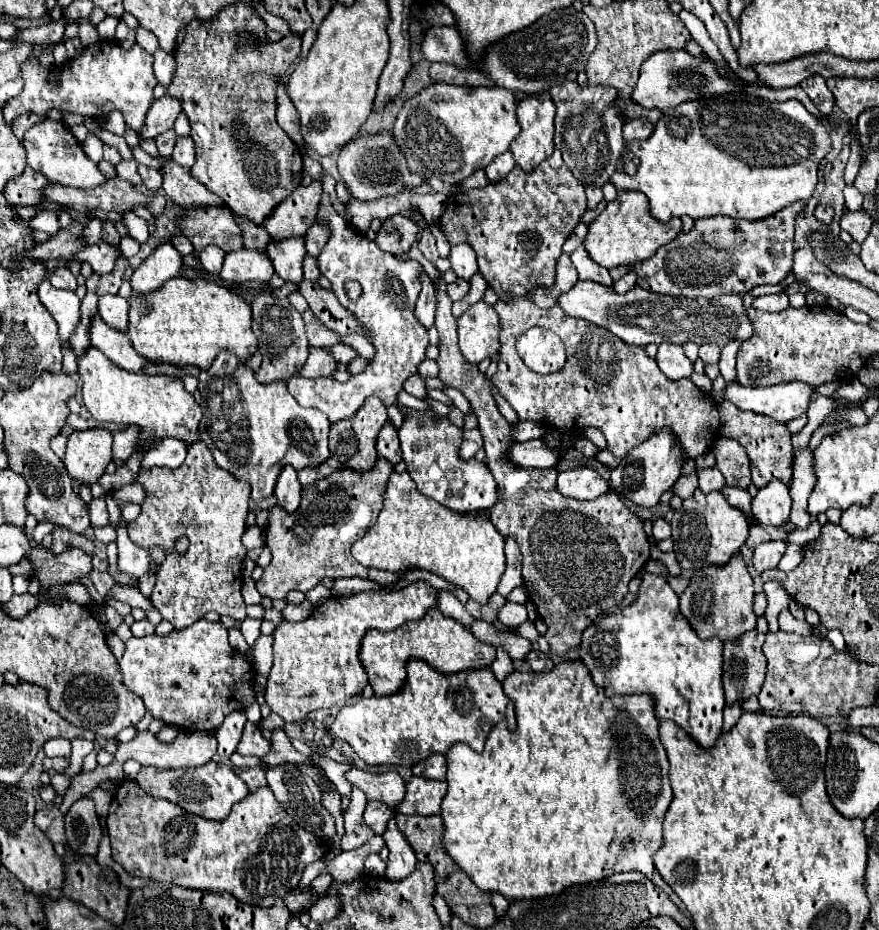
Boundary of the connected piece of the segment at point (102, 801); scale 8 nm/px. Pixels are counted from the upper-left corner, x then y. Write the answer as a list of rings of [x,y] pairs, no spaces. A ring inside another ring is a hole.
[[[102,789],[90,791],[88,797],[94,799],[94,803],[96,803],[96,813],[98,813],[100,817],[106,817],[106,815],[108,815],[108,807],[110,807],[110,799],[112,799],[112,797],[110,797],[106,791],[102,791]]]

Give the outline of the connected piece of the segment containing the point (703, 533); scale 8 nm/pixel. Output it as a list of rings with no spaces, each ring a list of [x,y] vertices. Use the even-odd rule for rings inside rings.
[[[696,489],[692,497],[684,499],[684,505],[674,511],[670,525],[678,563],[682,569],[690,571],[702,567],[704,561],[726,565],[726,561],[744,545],[750,529],[746,515],[742,515],[742,511],[738,511],[736,507],[730,507],[720,491],[702,493],[700,489]]]

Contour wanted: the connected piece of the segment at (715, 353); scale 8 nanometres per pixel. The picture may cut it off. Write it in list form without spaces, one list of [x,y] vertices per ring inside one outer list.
[[[704,343],[700,345],[700,355],[698,355],[704,363],[718,363],[720,359],[720,347],[714,343]]]

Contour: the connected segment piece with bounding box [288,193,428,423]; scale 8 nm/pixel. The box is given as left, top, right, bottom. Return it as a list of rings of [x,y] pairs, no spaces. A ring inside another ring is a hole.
[[[324,193],[318,217],[326,219],[330,227],[330,241],[322,249],[318,257],[320,271],[326,279],[330,279],[332,289],[336,297],[340,299],[342,307],[350,309],[362,323],[368,327],[374,335],[372,343],[376,347],[376,355],[370,361],[368,369],[352,375],[346,383],[338,383],[336,379],[290,379],[288,391],[302,407],[314,407],[320,409],[330,423],[336,423],[340,419],[350,419],[358,407],[364,403],[366,397],[378,397],[384,401],[384,405],[398,403],[396,395],[402,389],[402,383],[416,373],[416,365],[424,361],[424,351],[428,345],[426,329],[414,319],[414,303],[418,299],[418,293],[422,289],[420,275],[424,273],[422,263],[414,259],[402,259],[396,255],[390,255],[376,247],[374,241],[354,231],[350,225],[344,223],[344,219],[334,211],[330,197]],[[346,281],[358,281],[362,287],[362,293],[358,299],[350,299],[344,285]]]

